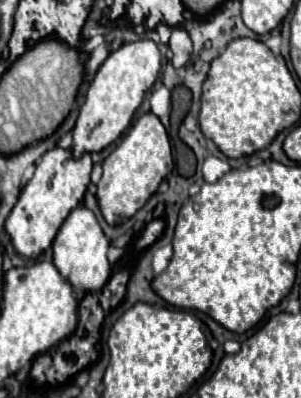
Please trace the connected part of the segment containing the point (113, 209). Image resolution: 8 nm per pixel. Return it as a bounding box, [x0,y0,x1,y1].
[98,113,174,225]

